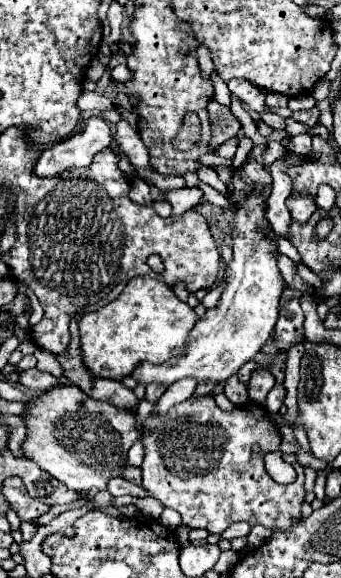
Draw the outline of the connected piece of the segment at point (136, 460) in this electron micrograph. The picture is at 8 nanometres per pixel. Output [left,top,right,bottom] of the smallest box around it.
[129,435,143,465]

